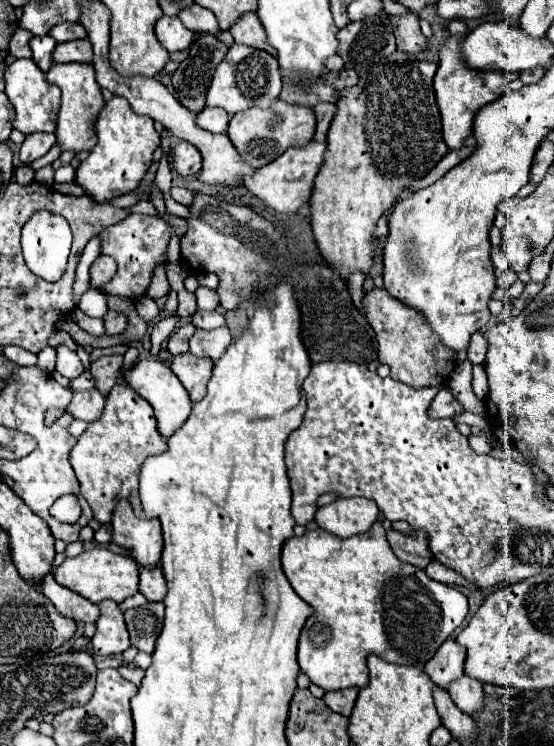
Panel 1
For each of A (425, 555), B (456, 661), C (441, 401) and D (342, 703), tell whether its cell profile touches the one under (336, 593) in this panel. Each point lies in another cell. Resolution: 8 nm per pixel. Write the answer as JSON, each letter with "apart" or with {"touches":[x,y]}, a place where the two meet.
{"A":{"touches":[397,556]},"B":{"touches":[435,651]},"C":"apart","D":{"touches":[343,689]}}

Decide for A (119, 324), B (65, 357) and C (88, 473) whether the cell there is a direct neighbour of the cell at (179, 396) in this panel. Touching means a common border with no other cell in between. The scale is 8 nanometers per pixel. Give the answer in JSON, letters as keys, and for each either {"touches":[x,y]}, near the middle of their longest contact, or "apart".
{"A":"apart","B":"apart","C":{"touches":[149,404]}}

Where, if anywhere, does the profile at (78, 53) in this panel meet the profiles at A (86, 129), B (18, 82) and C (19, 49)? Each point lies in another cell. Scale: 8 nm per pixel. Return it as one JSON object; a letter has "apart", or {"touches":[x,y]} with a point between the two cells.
{"A":{"touches":[72,62]},"B":"apart","C":"apart"}

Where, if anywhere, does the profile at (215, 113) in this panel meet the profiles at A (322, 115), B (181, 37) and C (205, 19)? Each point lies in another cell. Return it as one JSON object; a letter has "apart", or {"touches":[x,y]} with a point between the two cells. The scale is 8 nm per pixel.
{"A":"apart","B":"apart","C":"apart"}

